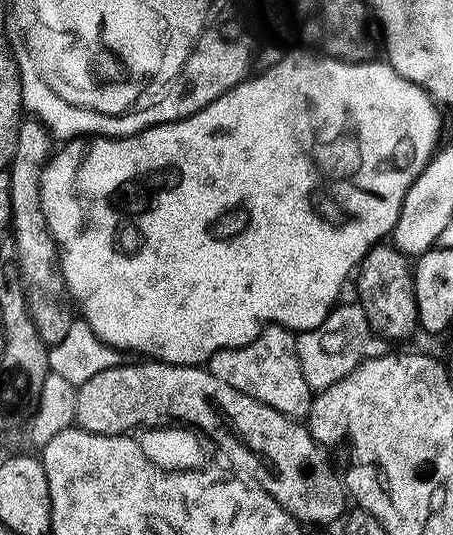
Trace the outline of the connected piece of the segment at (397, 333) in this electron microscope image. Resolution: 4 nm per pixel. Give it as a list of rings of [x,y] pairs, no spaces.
[[[381,243],[372,248],[356,272],[354,286],[361,308],[372,331],[381,339],[393,343],[412,336],[419,330],[418,302],[415,297],[413,268],[409,258],[390,243]]]

